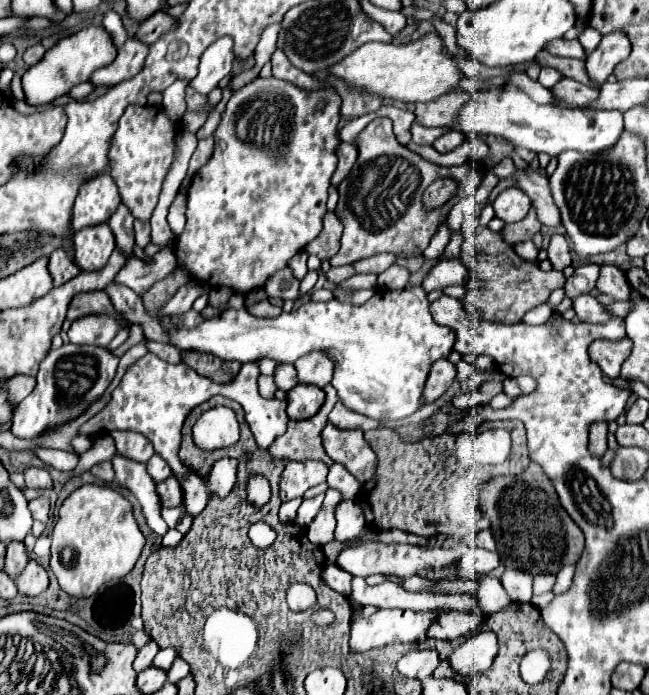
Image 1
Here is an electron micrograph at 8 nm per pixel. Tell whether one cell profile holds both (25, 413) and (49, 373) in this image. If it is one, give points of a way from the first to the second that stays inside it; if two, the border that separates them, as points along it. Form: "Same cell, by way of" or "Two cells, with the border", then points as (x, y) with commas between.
Same cell, by way of (39, 413), (44, 405)

